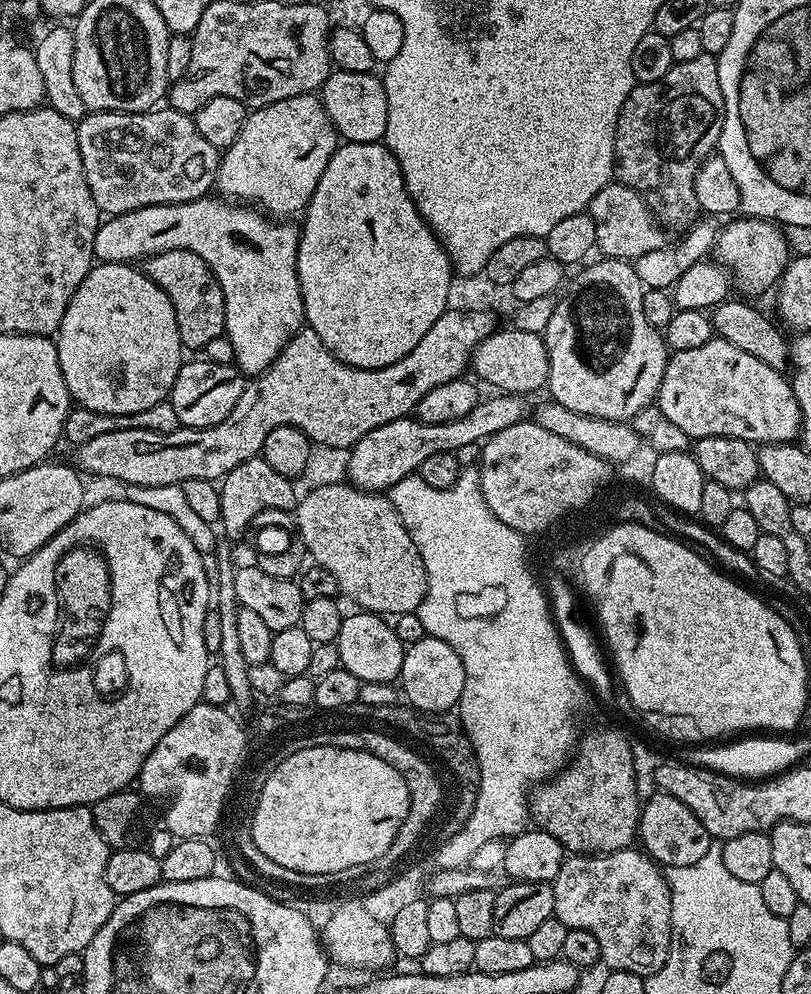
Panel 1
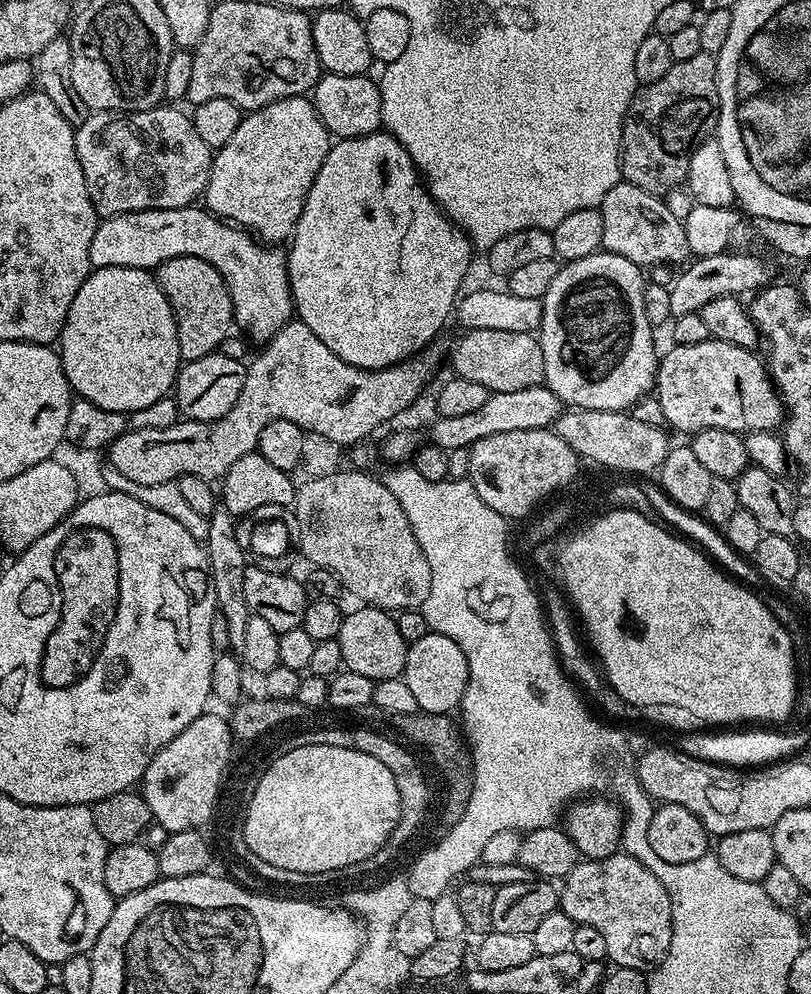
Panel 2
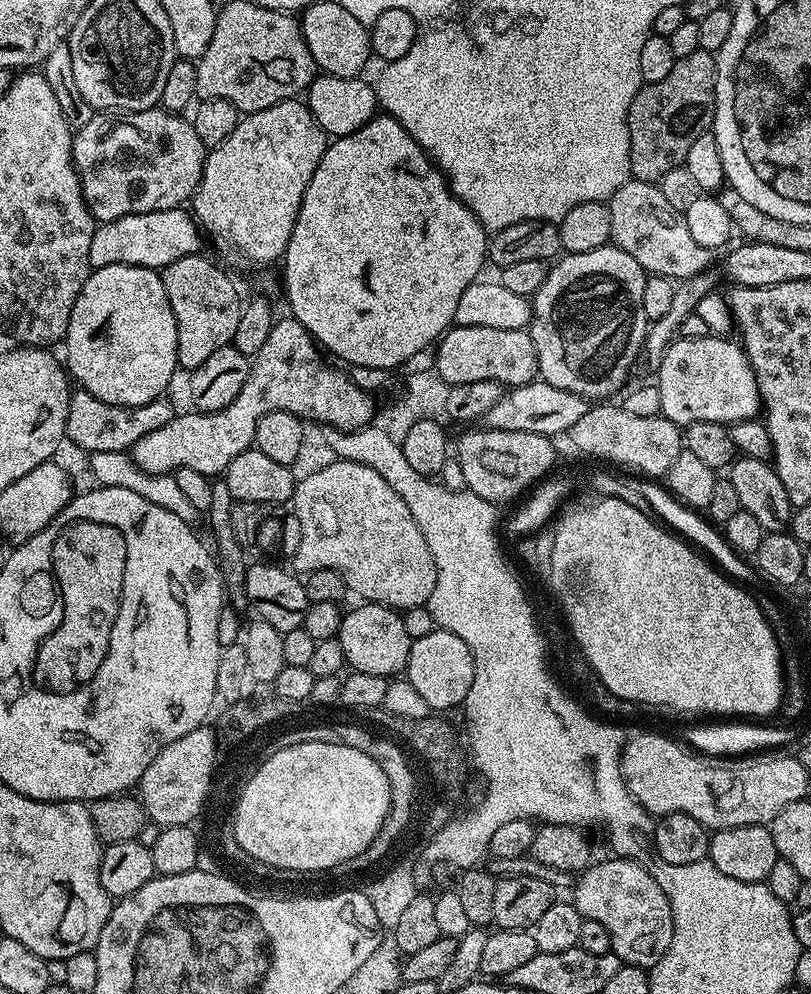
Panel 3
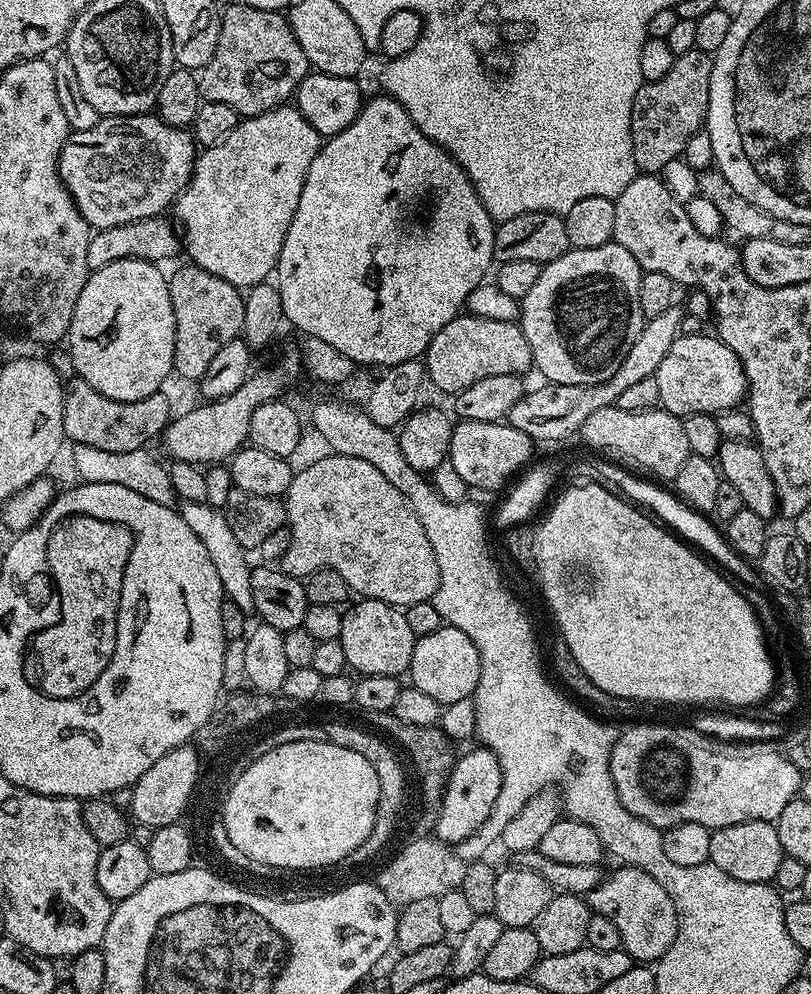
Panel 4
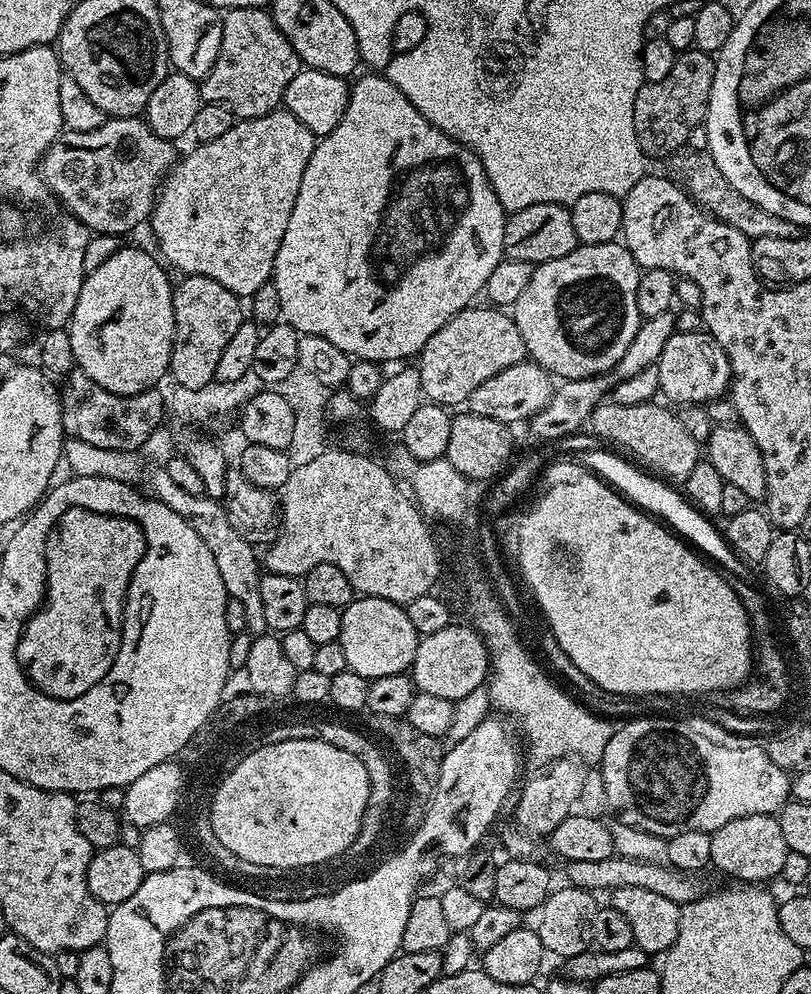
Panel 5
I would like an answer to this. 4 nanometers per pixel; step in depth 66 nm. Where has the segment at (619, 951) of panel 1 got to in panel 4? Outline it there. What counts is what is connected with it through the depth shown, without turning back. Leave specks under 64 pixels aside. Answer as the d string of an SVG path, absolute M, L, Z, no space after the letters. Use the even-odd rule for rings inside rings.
M620 866L617 869L617 872L609 871L598 887L586 897L588 907L595 915L610 918L610 922L614 922L614 926L618 926L620 947L632 955L633 961L658 962L662 958L662 954L666 954L666 950L670 950L676 937L676 904L670 898L670 894L666 894L666 890L662 890L662 886L658 886L658 882L654 882L654 878L650 878L650 874L646 874L641 868Z

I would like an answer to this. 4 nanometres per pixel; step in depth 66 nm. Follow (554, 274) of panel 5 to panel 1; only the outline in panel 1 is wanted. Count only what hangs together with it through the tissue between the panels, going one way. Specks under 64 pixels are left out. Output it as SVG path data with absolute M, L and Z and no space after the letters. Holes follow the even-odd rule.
M600 258L597 261L597 264L581 267L577 271L581 272L567 281L549 325L542 333L550 358L546 392L551 399L566 406L566 410L578 410L578 414L594 418L628 422L659 397L670 349L661 329L646 322L646 314L642 310L645 287L633 265L627 260Z

